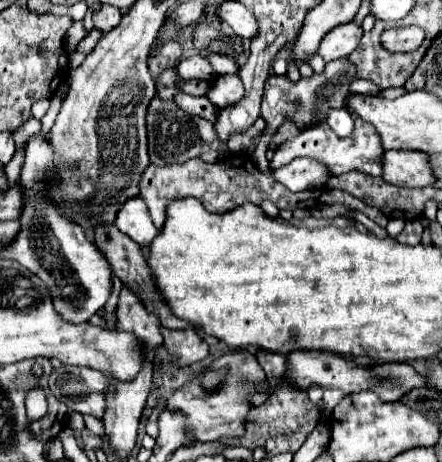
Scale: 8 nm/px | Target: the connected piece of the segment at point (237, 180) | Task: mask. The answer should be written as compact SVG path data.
M229 155L213 165L203 163L201 159L189 159L187 163L181 163L181 165L173 163L173 165L161 165L161 167L155 167L151 163L143 171L141 181L139 181L139 197L147 203L151 219L157 229L161 229L165 221L167 201L175 197L197 197L207 211L225 213L247 201L255 205L261 205L263 201L271 201L279 209L294 211L296 208L314 206L320 196L321 194L313 194L313 190L294 193L285 189L281 183L277 183L271 177L271 171L257 171L251 157L241 157L241 155Z

